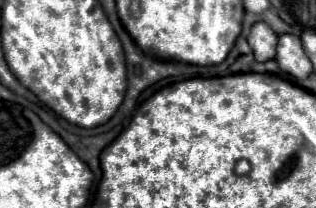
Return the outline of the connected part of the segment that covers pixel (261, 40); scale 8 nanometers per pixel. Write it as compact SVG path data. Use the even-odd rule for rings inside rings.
M255 23L249 33L249 45L253 49L253 55L257 61L269 61L275 59L275 47L277 47L277 33L267 23Z

